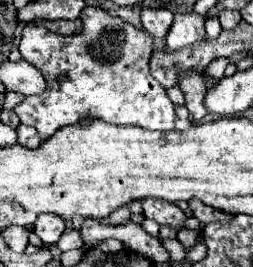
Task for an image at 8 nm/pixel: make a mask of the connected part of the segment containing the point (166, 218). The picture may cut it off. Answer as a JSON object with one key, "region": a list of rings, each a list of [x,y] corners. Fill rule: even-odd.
{"region":[[[143,199],[143,213],[147,219],[157,221],[159,225],[169,225],[173,229],[183,229],[187,215],[173,203],[167,201],[155,201],[155,199]]]}

